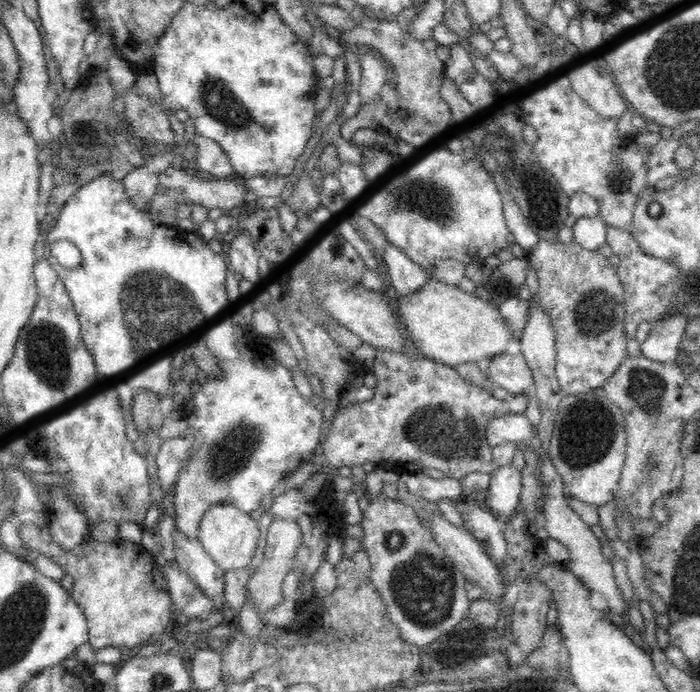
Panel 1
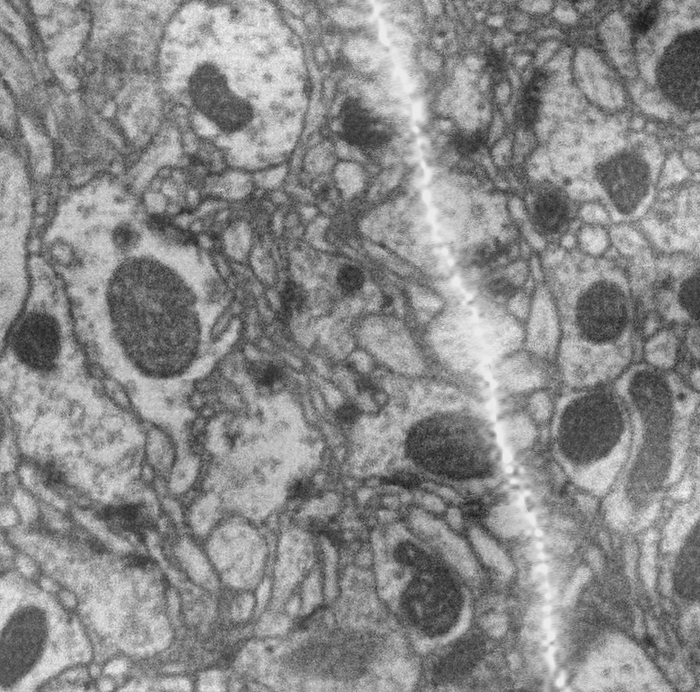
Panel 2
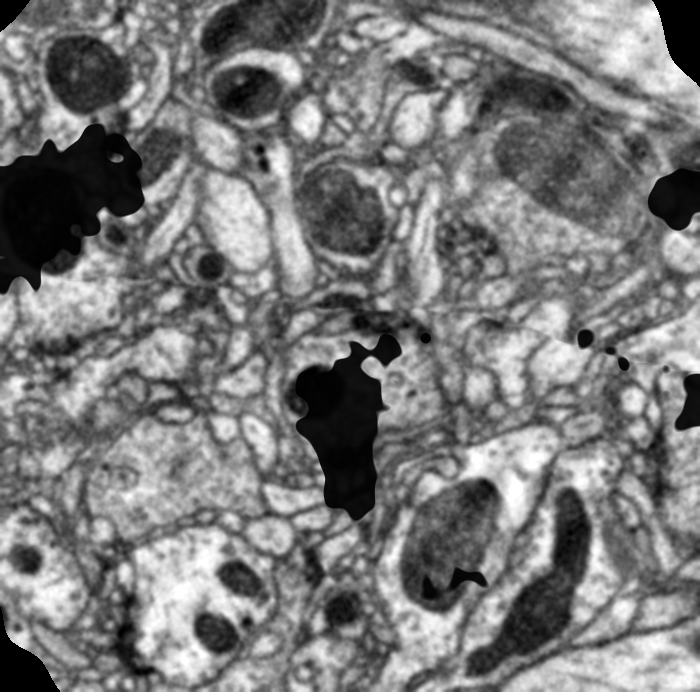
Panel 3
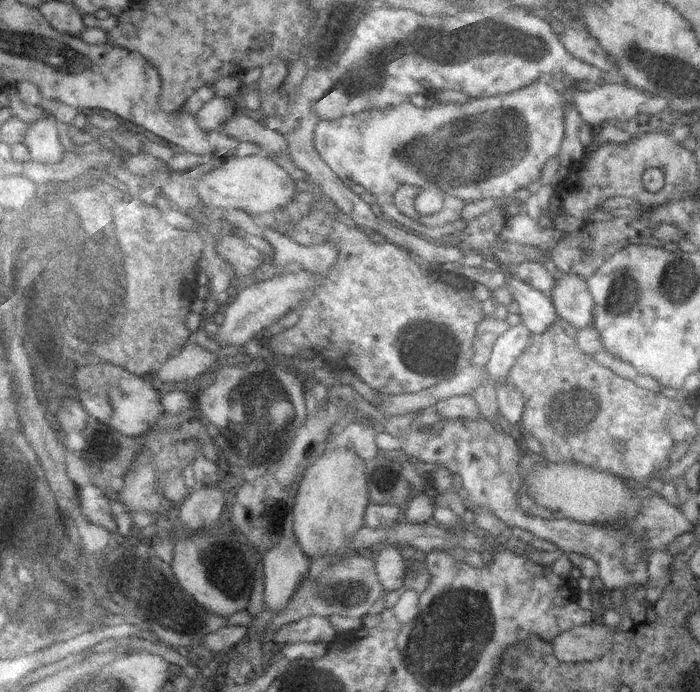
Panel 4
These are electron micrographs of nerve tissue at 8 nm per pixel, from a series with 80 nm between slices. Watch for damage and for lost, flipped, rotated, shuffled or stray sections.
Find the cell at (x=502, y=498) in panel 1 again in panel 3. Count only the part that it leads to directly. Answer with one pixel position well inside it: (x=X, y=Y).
(x=413, y=121)

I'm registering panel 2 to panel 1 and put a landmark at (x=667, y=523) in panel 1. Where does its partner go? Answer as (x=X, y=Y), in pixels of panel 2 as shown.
(x=668, y=518)

